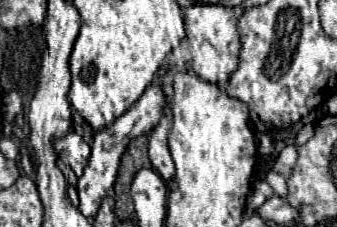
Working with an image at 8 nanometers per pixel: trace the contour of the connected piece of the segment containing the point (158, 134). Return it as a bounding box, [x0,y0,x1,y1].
[149,113,175,181]

